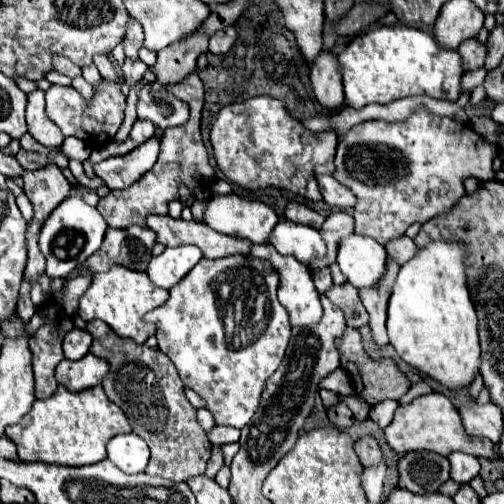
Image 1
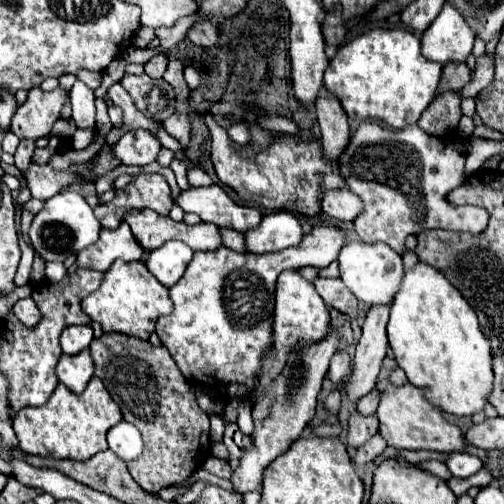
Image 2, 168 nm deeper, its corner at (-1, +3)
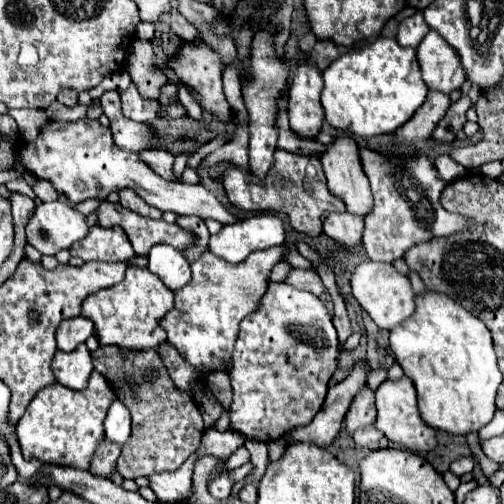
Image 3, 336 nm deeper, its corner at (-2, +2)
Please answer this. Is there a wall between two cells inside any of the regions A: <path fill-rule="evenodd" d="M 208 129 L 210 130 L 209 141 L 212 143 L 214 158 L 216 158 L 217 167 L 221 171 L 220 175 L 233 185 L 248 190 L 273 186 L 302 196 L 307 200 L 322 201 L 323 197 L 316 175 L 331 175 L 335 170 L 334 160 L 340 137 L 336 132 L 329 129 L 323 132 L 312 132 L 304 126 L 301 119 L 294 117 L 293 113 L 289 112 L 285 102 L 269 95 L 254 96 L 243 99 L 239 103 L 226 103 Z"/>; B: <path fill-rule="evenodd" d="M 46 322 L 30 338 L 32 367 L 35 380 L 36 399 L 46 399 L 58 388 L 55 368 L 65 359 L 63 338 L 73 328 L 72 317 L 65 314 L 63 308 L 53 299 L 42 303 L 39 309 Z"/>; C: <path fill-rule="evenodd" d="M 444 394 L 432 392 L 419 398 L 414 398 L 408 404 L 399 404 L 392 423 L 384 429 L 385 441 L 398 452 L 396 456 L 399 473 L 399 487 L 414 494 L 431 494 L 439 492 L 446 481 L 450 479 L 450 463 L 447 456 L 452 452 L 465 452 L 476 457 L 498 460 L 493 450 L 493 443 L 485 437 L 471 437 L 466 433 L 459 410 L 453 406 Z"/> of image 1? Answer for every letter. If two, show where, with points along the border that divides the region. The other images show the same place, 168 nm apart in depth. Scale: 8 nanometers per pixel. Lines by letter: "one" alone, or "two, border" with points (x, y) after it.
A: one
B: one
C: two, border (398, 456), (407, 451), (425, 449), (446, 457)

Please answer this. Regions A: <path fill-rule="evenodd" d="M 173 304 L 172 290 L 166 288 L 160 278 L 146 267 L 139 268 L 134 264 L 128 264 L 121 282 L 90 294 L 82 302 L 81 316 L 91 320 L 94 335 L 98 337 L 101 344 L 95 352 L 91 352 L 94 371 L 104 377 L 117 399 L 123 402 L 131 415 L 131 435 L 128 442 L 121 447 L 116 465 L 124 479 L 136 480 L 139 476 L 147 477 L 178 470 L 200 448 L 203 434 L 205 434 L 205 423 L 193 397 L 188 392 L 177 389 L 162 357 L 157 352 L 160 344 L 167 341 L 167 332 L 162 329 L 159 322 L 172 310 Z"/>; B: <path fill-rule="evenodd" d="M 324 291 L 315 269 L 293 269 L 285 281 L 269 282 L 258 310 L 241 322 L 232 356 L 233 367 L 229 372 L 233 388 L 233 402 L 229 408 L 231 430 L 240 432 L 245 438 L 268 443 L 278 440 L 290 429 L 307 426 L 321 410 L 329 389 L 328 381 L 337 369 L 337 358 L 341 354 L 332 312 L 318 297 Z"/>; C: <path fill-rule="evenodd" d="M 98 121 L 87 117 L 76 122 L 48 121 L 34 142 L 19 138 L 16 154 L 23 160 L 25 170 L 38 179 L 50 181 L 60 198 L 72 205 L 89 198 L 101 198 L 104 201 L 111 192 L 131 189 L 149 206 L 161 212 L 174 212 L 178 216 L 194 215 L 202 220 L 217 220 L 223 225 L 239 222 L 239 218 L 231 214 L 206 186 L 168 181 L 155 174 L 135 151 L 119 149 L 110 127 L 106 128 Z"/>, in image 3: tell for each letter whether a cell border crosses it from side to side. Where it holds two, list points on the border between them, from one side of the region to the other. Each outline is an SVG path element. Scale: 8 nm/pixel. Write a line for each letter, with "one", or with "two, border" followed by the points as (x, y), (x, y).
A: two, border (101, 346), (114, 344), (130, 349), (156, 349)
B: two, border (284, 281), (299, 289), (313, 293), (317, 297)
C: one

